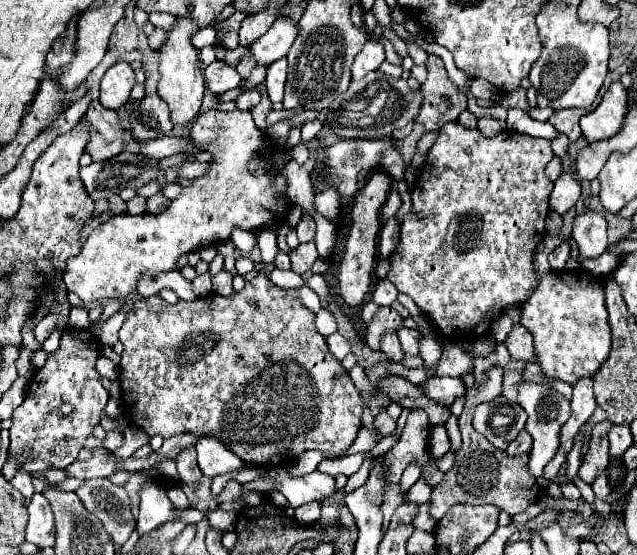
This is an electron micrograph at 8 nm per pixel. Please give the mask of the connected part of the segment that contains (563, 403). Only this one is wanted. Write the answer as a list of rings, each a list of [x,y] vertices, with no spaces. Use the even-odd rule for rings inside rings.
[[[521,377],[519,385],[517,385],[517,403],[529,415],[529,419],[525,423],[525,431],[533,437],[533,449],[529,453],[529,471],[535,477],[541,477],[543,467],[555,457],[555,453],[559,449],[559,431],[561,431],[563,423],[571,417],[571,403],[561,393],[557,393],[553,387],[541,385],[541,383],[531,383],[525,377]]]

